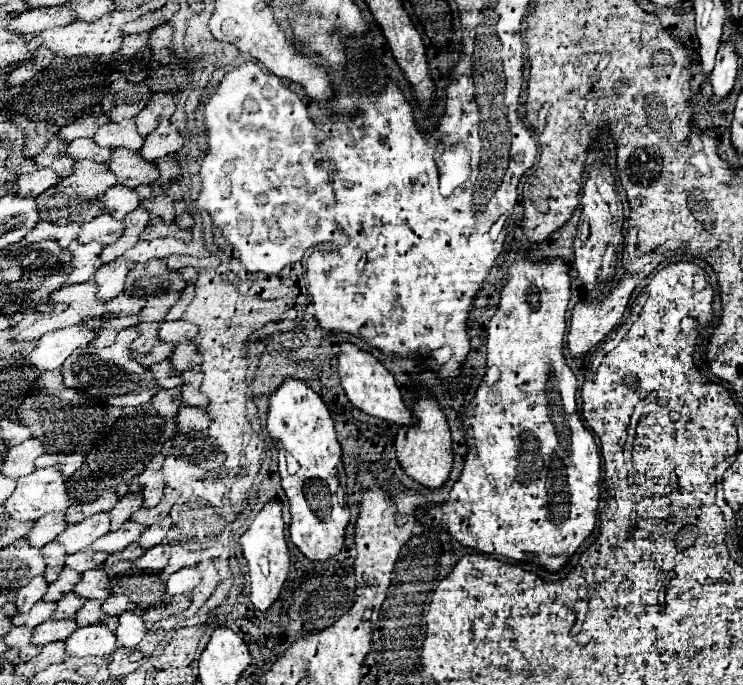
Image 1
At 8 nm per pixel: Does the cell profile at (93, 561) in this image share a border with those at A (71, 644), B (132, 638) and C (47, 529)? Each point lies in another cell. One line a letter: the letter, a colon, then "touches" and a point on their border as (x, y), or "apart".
A: apart
B: apart
C: apart

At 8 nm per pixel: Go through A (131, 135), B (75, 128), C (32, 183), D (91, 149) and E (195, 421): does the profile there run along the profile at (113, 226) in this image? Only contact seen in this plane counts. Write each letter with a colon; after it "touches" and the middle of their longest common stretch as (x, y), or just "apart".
A: apart
B: apart
C: apart
D: apart
E: apart

